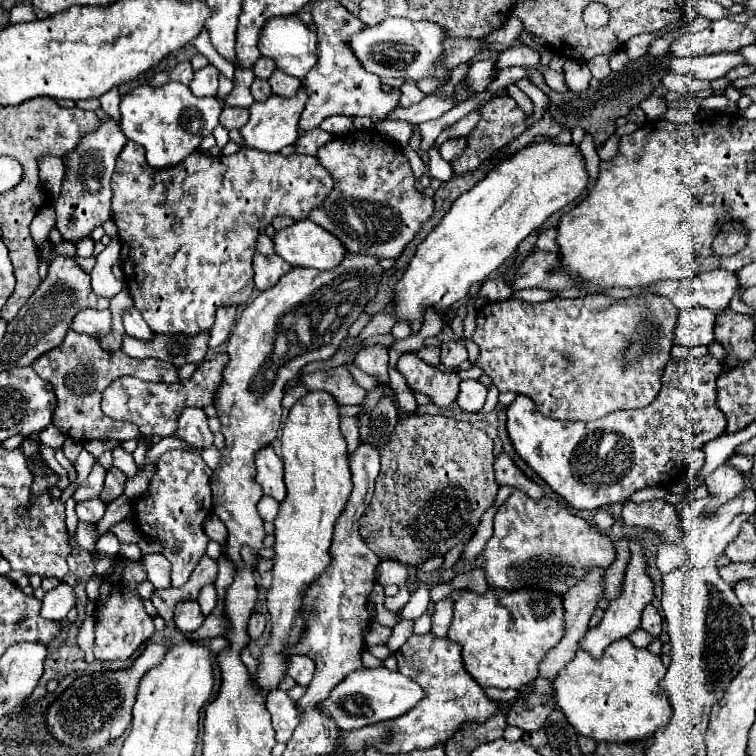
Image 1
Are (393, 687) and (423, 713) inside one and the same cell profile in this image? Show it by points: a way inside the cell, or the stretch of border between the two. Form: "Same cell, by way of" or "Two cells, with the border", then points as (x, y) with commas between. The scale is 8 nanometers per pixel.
Two cells, with the border (375, 724), (403, 716), (424, 697), (424, 689), (419, 684), (416, 684), (416, 681), (410, 680), (410, 678), (397, 671)

